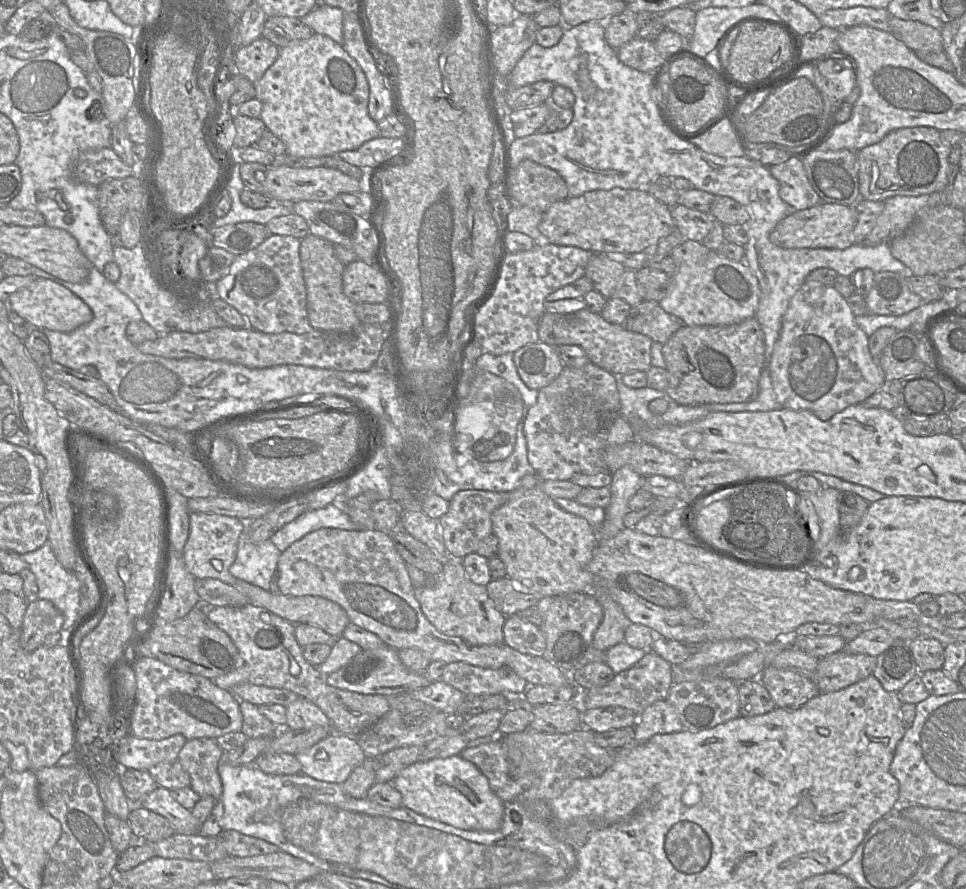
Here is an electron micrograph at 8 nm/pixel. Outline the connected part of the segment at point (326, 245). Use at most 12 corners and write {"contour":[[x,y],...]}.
{"contour":[[309,233],[299,257],[312,328],[357,329],[334,244]]}

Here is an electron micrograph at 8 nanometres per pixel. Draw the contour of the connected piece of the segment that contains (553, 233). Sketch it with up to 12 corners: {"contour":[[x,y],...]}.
{"contour":[[644,188],[594,190],[542,214],[546,242],[652,250],[677,227]]}

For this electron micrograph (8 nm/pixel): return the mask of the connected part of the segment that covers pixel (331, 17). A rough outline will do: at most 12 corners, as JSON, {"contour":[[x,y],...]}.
{"contour":[[318,2],[301,21],[342,46],[344,11]]}

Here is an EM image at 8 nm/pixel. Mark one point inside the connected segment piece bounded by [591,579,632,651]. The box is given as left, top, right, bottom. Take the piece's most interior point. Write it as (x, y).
(611, 631)

